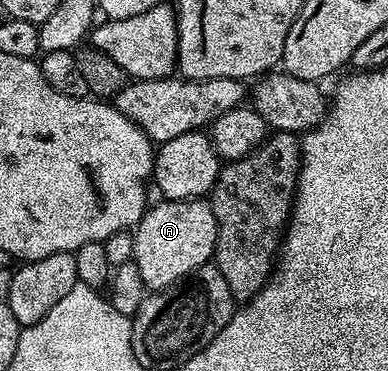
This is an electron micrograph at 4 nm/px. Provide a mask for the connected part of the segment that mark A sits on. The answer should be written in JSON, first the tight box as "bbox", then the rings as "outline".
{"bbox":[132,200,216,291],"outline":[[[207,200],[169,201],[153,204],[135,225],[132,261],[138,267],[145,286],[155,291],[181,281],[198,267],[209,264],[216,252],[216,220]]]}

